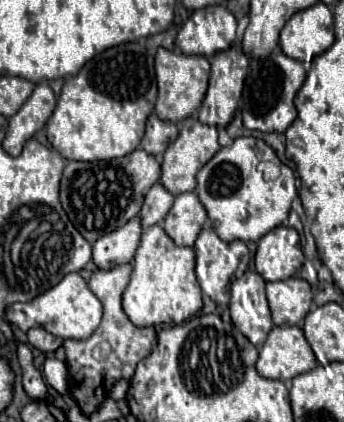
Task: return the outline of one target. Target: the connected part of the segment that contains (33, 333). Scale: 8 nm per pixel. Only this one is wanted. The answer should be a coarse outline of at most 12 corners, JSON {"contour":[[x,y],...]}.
{"contour":[[44,328],[28,330],[28,342],[42,352],[54,352],[64,344]]}

